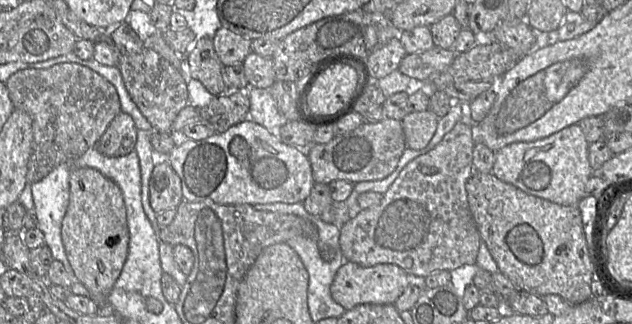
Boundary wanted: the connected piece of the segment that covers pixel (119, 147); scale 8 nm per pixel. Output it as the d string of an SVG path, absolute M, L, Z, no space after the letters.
M120 112L109 124L95 148L107 157L125 156L135 151L137 131L131 116Z

